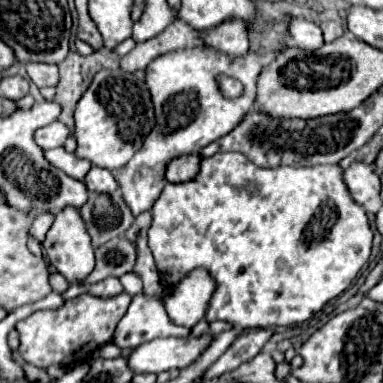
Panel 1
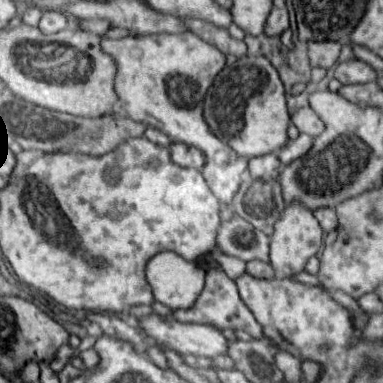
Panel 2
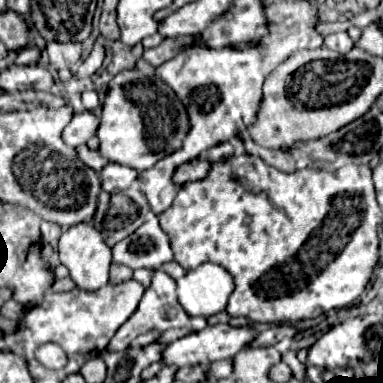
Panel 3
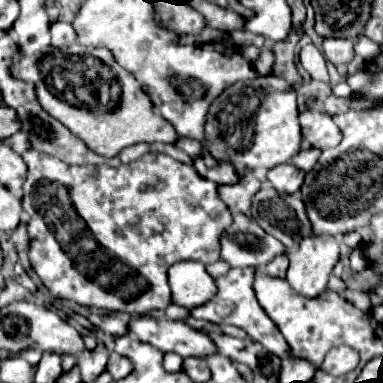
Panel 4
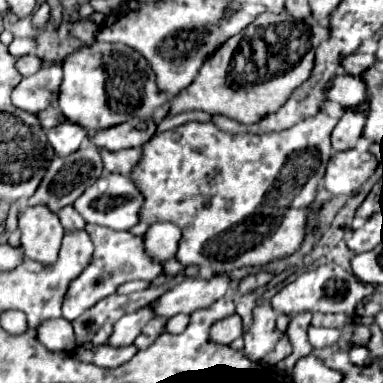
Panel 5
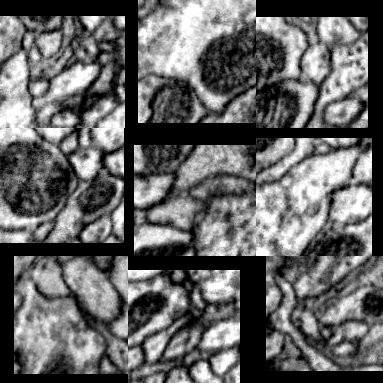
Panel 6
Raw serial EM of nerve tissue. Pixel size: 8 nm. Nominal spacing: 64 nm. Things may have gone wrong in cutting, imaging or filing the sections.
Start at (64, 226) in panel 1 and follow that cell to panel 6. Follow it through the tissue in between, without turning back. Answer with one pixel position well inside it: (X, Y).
(94, 290)

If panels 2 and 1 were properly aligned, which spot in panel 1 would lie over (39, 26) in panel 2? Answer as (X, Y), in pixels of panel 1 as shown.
(325, 37)

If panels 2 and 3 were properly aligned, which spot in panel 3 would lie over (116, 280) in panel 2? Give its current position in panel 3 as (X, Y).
(262, 297)

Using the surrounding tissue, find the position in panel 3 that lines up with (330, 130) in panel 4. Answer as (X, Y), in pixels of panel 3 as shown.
(71, 127)

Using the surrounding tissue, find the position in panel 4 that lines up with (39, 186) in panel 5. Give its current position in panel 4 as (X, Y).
(313, 225)

